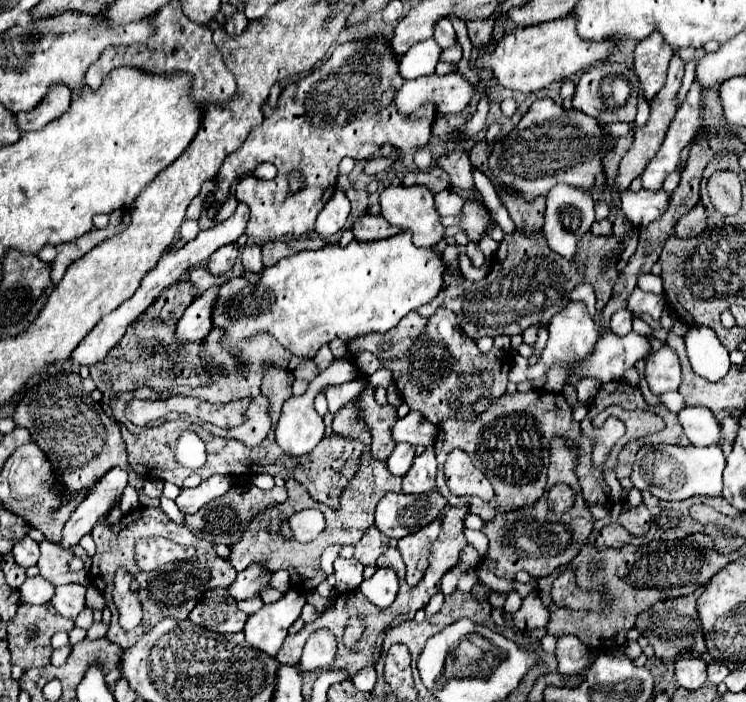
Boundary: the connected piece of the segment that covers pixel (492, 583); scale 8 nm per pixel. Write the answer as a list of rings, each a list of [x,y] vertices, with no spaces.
[[[483,564],[477,568],[477,575],[479,581],[482,581],[484,585],[486,585],[494,591],[507,593],[514,591],[513,581],[506,581],[505,579],[500,579],[496,577],[496,575],[494,575],[493,572],[488,570],[488,568]]]

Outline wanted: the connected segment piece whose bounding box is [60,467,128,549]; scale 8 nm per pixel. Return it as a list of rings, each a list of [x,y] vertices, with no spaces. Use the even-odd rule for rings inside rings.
[[[114,467],[110,469],[94,487],[94,491],[76,507],[62,531],[62,549],[70,549],[80,543],[80,539],[92,531],[94,523],[120,501],[122,489],[128,483],[128,473]]]

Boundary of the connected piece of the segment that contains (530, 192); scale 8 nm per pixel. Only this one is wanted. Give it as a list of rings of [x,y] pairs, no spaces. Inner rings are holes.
[[[538,99],[532,103],[522,121],[500,141],[492,145],[488,157],[488,169],[494,175],[494,187],[522,195],[524,201],[546,197],[558,183],[568,183],[592,193],[594,203],[610,203],[610,195],[596,191],[596,185],[604,183],[606,173],[602,159],[612,149],[608,145],[610,135],[604,131],[604,123],[592,119],[576,109],[564,109],[552,99]]]

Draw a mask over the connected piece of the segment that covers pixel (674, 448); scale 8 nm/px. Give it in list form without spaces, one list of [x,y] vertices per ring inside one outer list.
[[[644,445],[634,461],[630,481],[640,491],[650,491],[658,499],[682,501],[692,495],[720,495],[722,493],[722,469],[726,467],[724,453],[718,445],[712,447],[678,447],[678,445]]]

